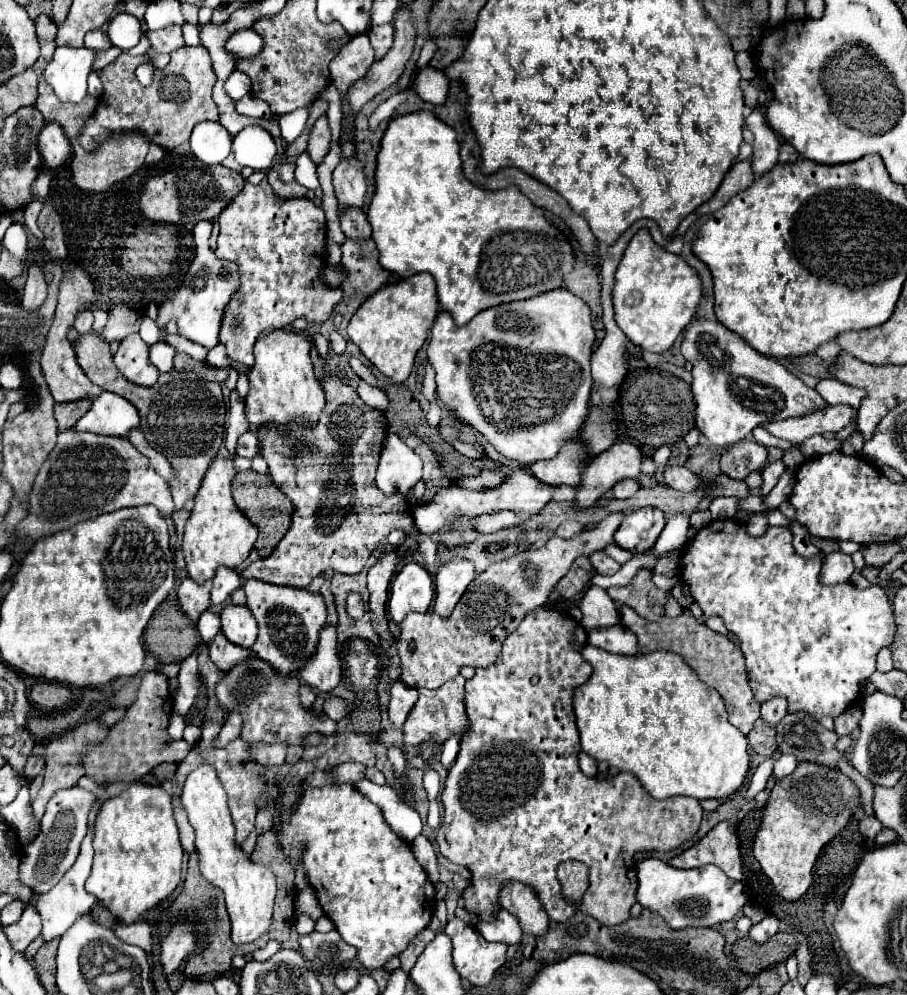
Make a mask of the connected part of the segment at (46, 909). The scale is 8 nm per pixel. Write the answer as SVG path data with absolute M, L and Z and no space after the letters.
M95 821L89 825L87 837L85 837L83 843L81 843L81 853L79 853L75 865L63 875L63 879L61 879L53 889L49 889L47 893L39 893L39 897L37 897L37 893L33 893L33 895L29 897L29 903L27 903L27 905L33 905L33 907L39 911L41 921L43 921L43 929L41 929L43 941L51 941L51 939L61 937L61 935L75 923L75 919L77 919L79 915L87 913L87 911L95 905L95 901L97 901L93 895L89 895L89 893L85 891L85 881L87 881L87 877L89 877L91 859L93 859L93 847L91 847L93 829L95 829L93 825L95 825Z

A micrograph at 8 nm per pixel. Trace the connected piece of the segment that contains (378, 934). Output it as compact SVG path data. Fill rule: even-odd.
M351 783L327 785L319 789L309 787L301 793L289 823L281 823L281 813L277 811L273 829L275 827L281 837L281 845L285 847L285 855L291 857L293 865L303 865L325 915L335 923L341 937L357 949L357 959L367 969L379 969L391 957L401 955L413 937L429 925L435 911L433 883L427 879L425 869L417 863L409 843L391 831L381 815L381 809L361 795Z

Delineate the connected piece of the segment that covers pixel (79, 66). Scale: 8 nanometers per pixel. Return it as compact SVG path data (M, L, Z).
M57 47L43 77L63 103L79 103L87 95L87 75L95 61L95 49Z

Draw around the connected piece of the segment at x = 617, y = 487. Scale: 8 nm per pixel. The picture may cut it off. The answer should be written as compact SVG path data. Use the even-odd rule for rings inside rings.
M621 479L613 485L613 495L615 499L629 499L635 495L635 491L639 489L639 481L635 479Z

